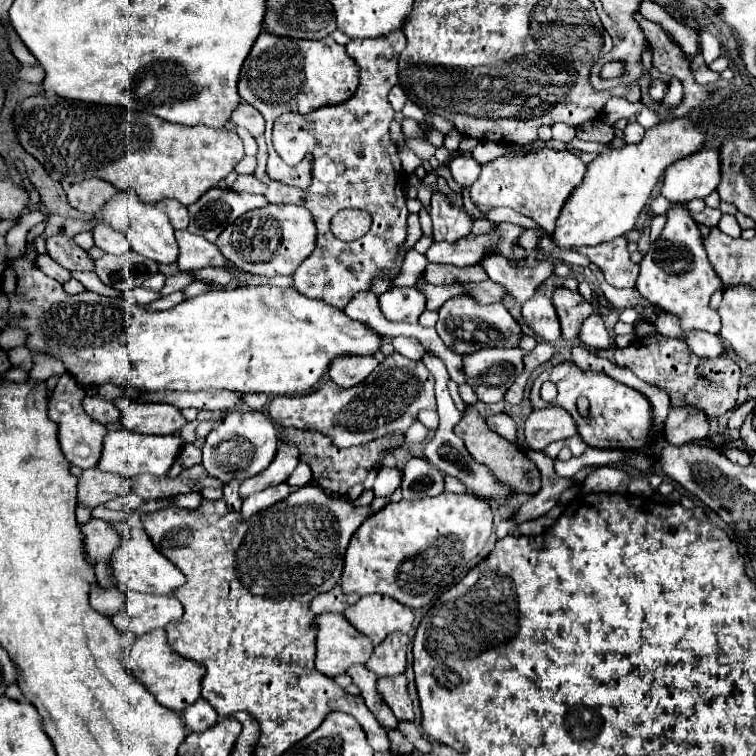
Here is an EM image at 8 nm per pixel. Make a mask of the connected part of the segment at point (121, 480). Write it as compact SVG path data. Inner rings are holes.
M97 467L81 471L77 477L77 501L81 507L97 507L117 495L131 493L131 483L125 477L105 473Z

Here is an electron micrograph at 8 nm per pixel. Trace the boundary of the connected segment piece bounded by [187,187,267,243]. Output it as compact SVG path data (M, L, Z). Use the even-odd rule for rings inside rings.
M213 187L193 205L189 205L189 231L203 235L209 243L221 235L221 231L231 225L243 213L265 207L267 201L263 195L233 193L227 187Z

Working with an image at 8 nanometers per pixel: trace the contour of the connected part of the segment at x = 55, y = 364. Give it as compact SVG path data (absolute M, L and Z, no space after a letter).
M33 353L35 357L35 365L33 365L33 371L35 371L35 381L47 381L49 377L59 377L65 373L63 369L63 363L59 359L53 359L49 355L39 355L39 353Z

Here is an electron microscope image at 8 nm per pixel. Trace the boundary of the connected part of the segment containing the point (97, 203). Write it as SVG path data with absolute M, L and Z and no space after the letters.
M85 179L67 189L69 203L83 213L97 213L105 201L109 201L117 189L101 179Z

